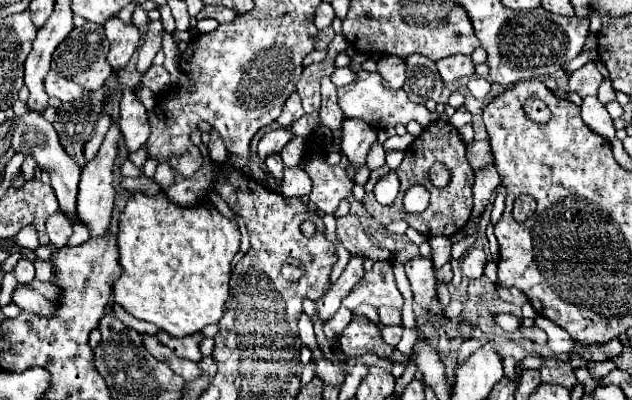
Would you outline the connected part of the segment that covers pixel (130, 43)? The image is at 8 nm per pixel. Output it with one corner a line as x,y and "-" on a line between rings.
112,16
104,30
110,42
108,62
112,68
124,68
140,44
140,30
134,24
124,24
118,16

